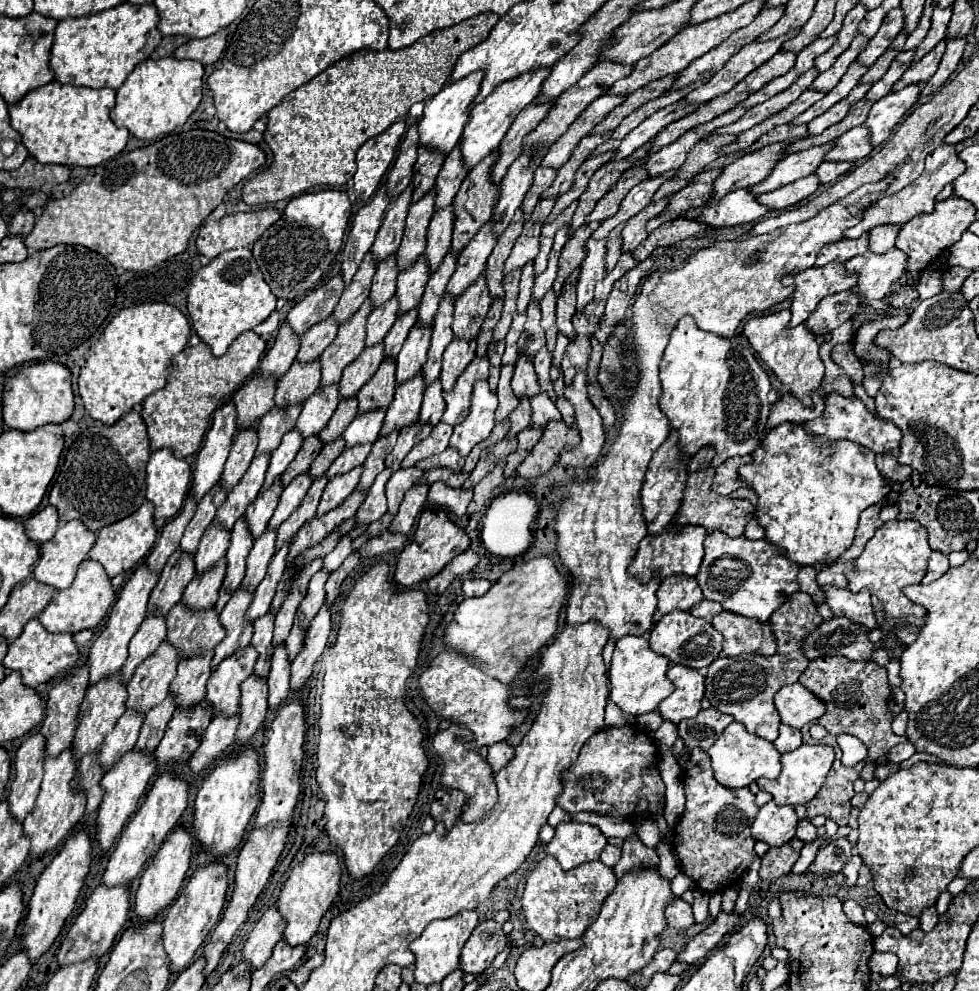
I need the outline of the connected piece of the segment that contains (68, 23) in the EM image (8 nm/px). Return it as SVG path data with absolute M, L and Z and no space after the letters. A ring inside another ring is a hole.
M121 3L115 9L107 9L95 15L85 15L85 17L67 17L57 23L55 29L55 41L51 47L51 57L49 57L49 69L53 71L57 81L63 83L73 83L77 87L111 87L117 89L125 77L135 69L137 63L149 59L149 55L155 51L155 47L161 41L161 33L157 29L159 15L155 5L131 5L131 3Z

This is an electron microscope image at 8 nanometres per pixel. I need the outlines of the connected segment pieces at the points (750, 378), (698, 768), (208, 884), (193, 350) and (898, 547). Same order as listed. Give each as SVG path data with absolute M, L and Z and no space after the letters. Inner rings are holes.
M683 317L675 327L671 341L665 349L661 361L661 397L659 407L669 419L669 427L679 433L679 449L683 457L693 457L701 447L715 447L715 457L709 467L721 465L727 457L749 455L753 453L767 431L767 393L769 393L769 375L757 357L751 353L751 347L739 345L739 339L725 339L713 333L697 329L693 317Z
M697 747L691 751L685 773L685 799L685 811L673 833L673 849L679 857L681 871L705 893L735 887L757 857L753 851L755 839L751 837L751 823L759 807L753 793L749 787L727 789L719 785L713 777L709 755Z
M207 863L205 867L199 867L189 883L185 885L185 889L181 891L181 895L173 901L173 905L169 907L167 915L165 915L165 951L171 959L171 971L177 973L179 969L185 969L195 951L201 947L201 943L205 941L207 933L217 925L221 909L225 905L227 899L227 885L229 885L229 877L227 877L227 865L225 863Z
M253 331L241 333L225 355L213 357L205 343L197 347L185 347L177 353L169 365L167 385L143 401L141 417L147 425L151 451L169 447L175 457L185 459L199 451L205 431L213 419L213 411L217 411L259 365L261 355L265 353L265 341Z
M889 521L883 527L875 531L875 535L867 541L863 553L855 561L855 569L847 573L849 589L861 591L869 589L875 601L875 611L879 617L879 625L885 623L887 617L895 617L901 621L905 615L917 615L925 617L925 609L921 605L915 605L903 595L903 587L921 583L925 571L927 571L927 559L931 557L931 547L927 543L927 531L917 521Z

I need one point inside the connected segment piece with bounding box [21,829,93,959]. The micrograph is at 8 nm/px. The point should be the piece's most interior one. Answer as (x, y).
(53, 900)

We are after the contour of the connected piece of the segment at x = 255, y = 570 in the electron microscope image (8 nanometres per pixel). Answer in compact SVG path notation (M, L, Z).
M267 529L259 539L255 539L255 545L247 557L247 575L243 579L243 585L249 591L255 591L255 587L263 579L267 571L267 563L275 553L275 539L277 539L277 531L271 529Z

